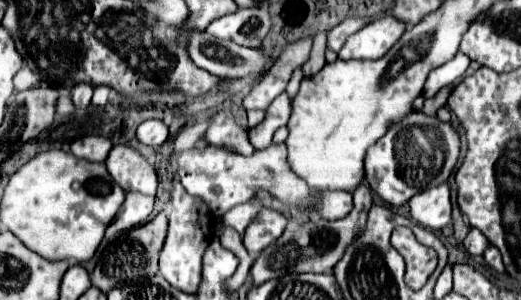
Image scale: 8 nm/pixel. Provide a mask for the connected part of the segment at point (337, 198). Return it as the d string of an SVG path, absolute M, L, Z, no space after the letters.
M332 192L332 194L324 194L324 198L320 198L320 216L328 218L328 220L338 220L344 218L352 208L352 194L350 192Z

